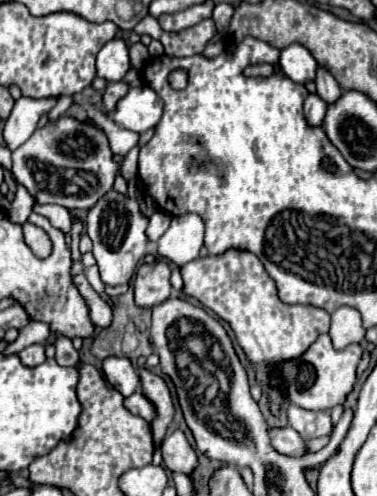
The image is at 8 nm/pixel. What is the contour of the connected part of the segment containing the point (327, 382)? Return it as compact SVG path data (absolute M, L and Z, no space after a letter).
M321 335L305 355L301 355L299 359L287 361L283 363L275 375L273 375L273 385L283 387L287 391L287 403L299 405L303 409L313 409L313 411L321 411L321 409L333 409L337 405L343 405L349 397L349 393L355 387L357 381L357 365L361 359L361 345L349 345L341 351L337 351L331 345L329 335Z

